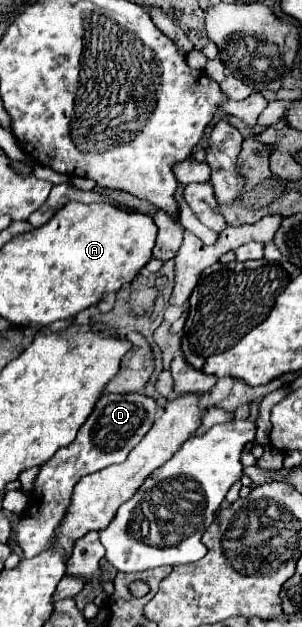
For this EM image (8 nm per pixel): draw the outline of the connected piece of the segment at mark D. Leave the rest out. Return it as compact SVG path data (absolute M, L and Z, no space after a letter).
M104 394L90 418L78 430L76 440L60 448L46 464L40 466L40 472L34 480L34 492L30 496L30 506L16 526L16 540L24 550L24 558L32 558L56 544L56 532L66 518L74 486L86 474L102 470L110 464L124 462L128 452L146 436L156 420L158 404L146 394Z

